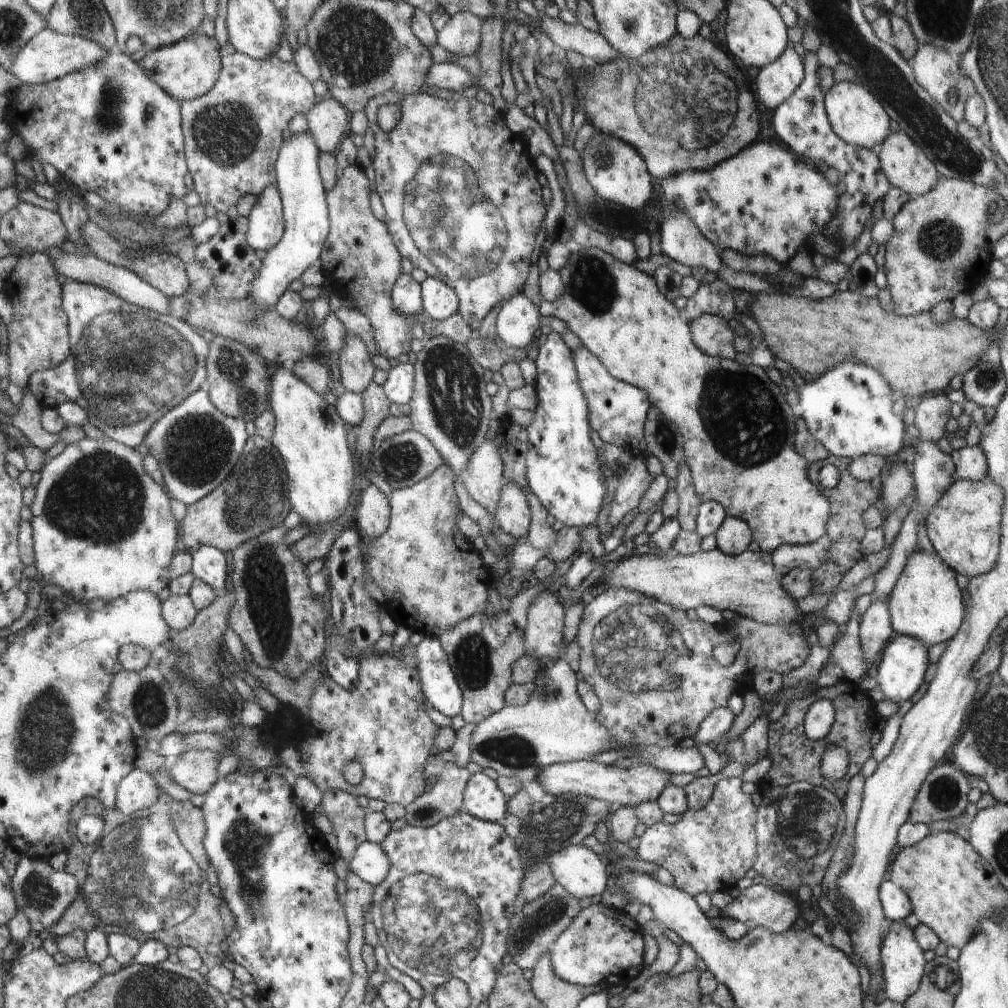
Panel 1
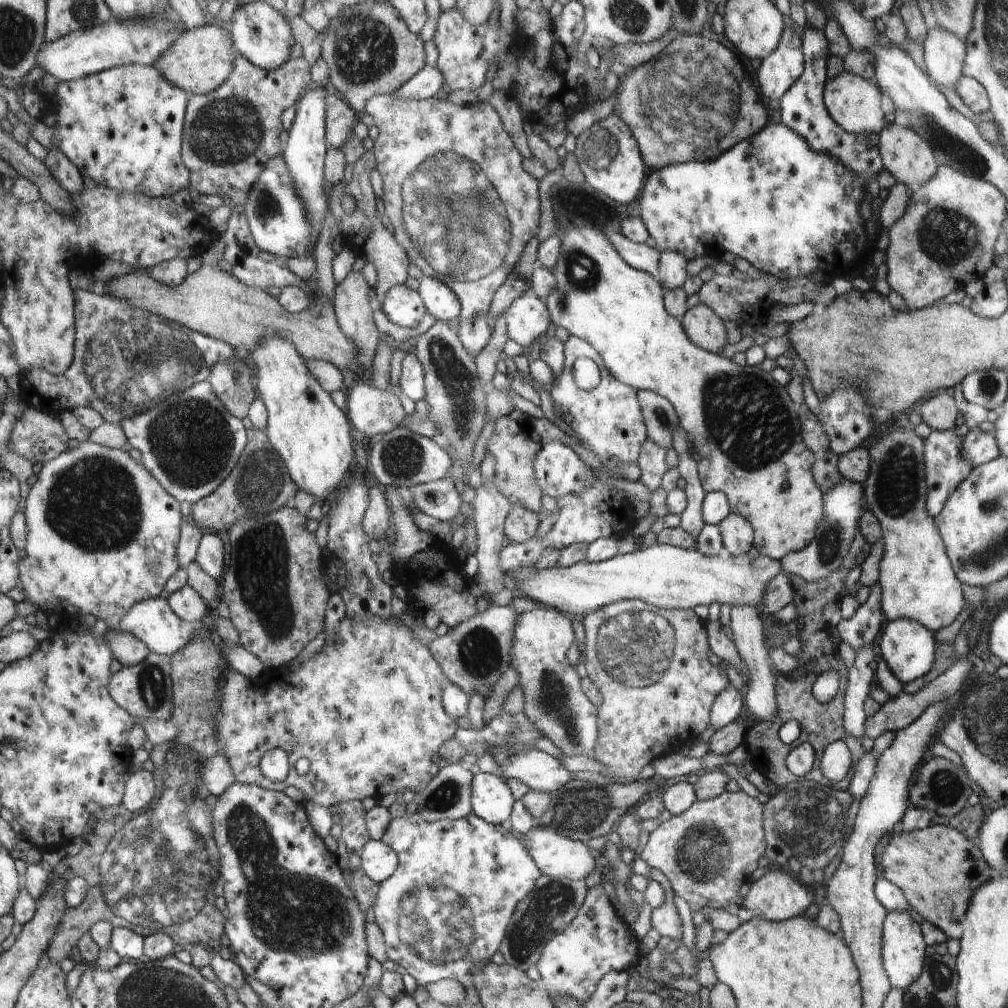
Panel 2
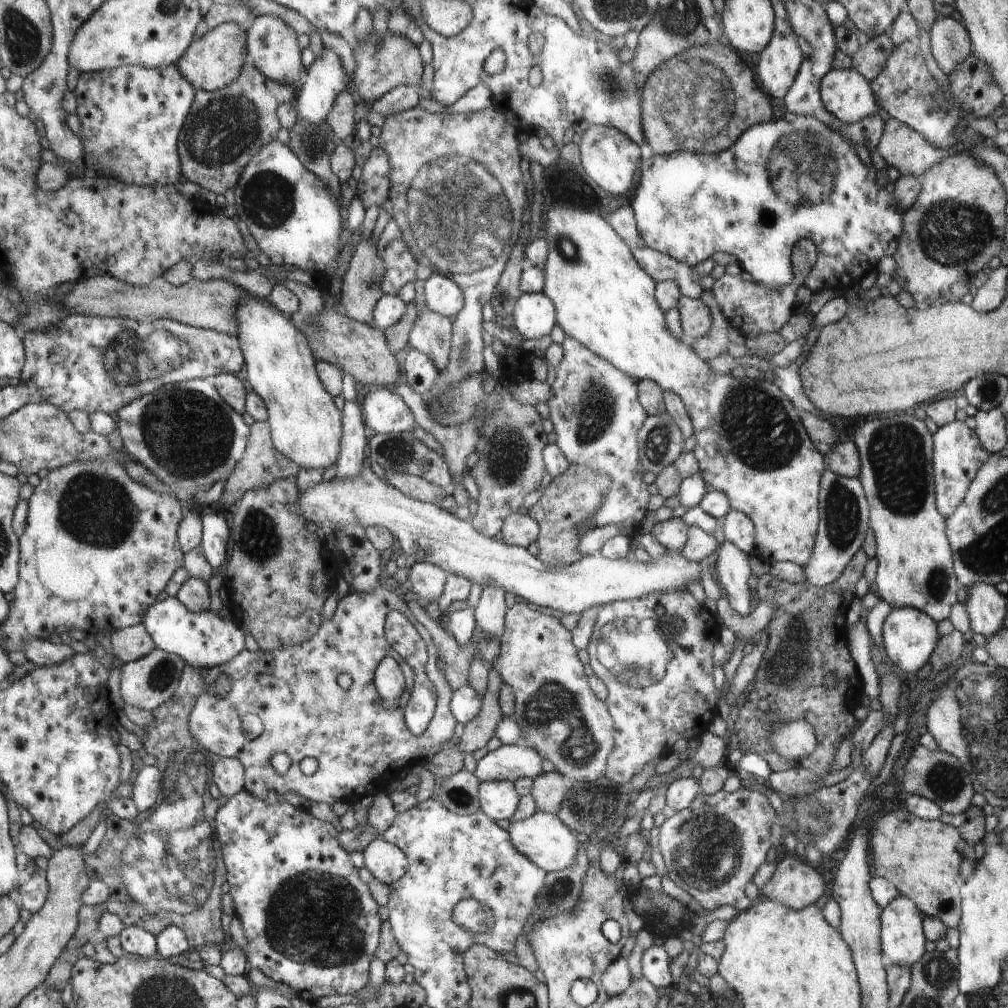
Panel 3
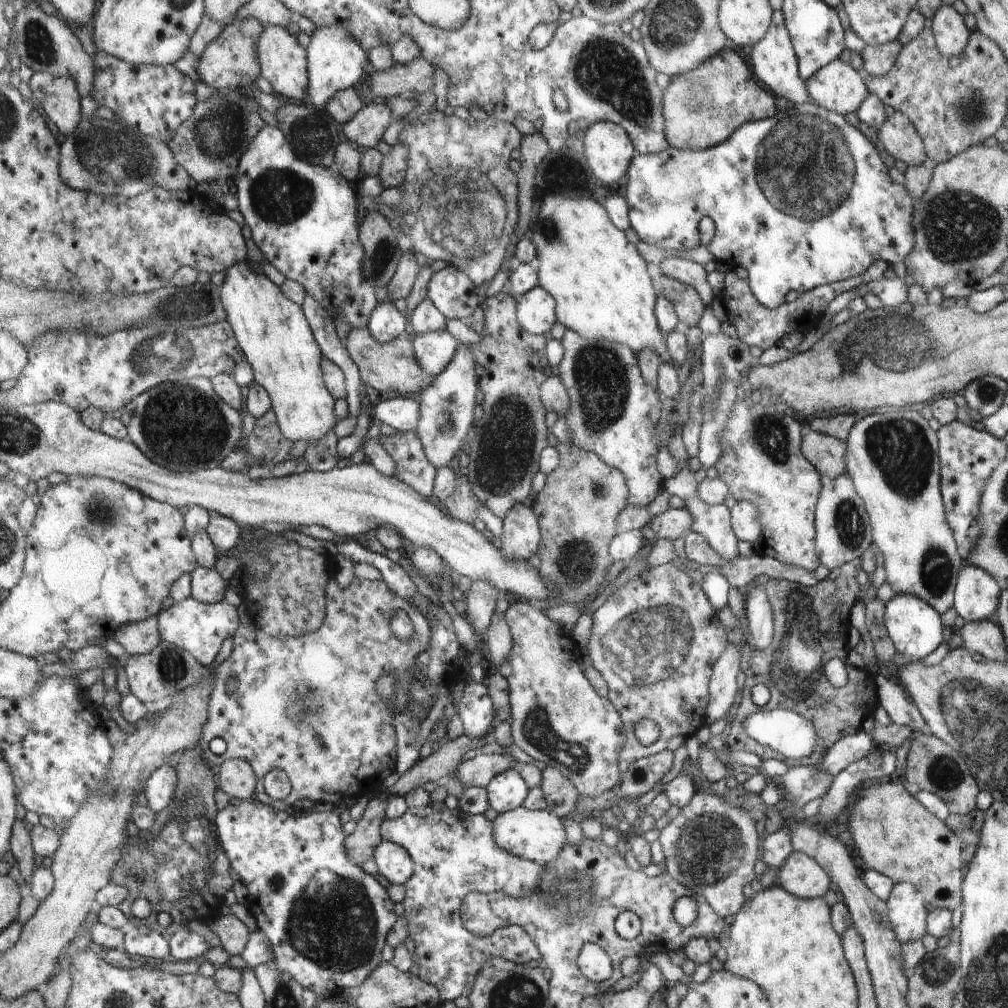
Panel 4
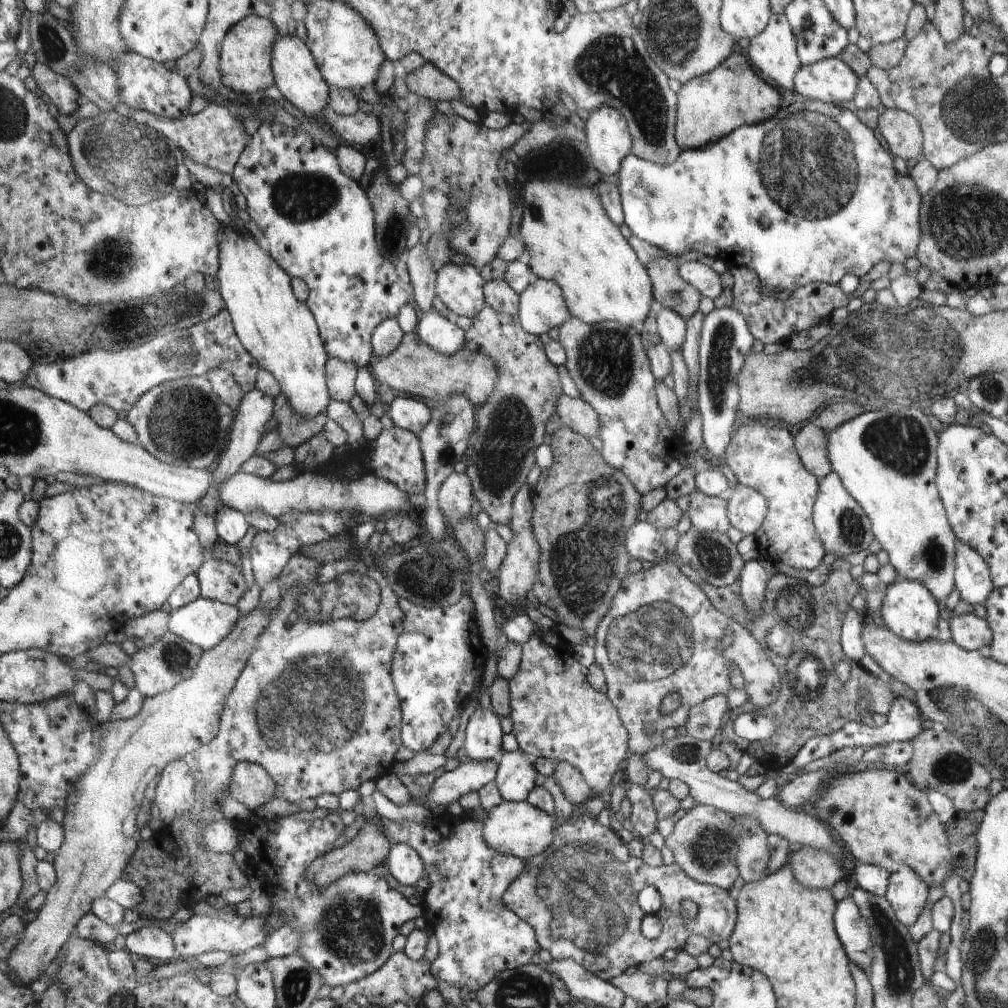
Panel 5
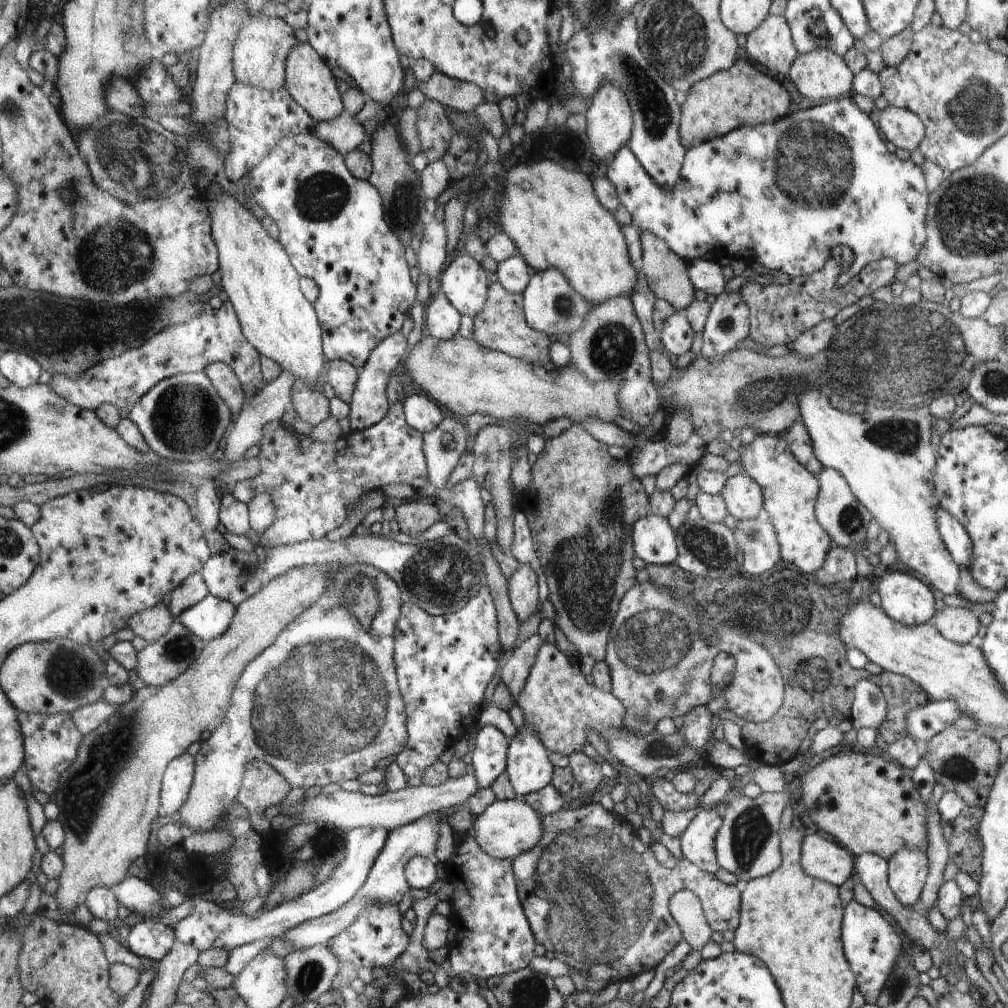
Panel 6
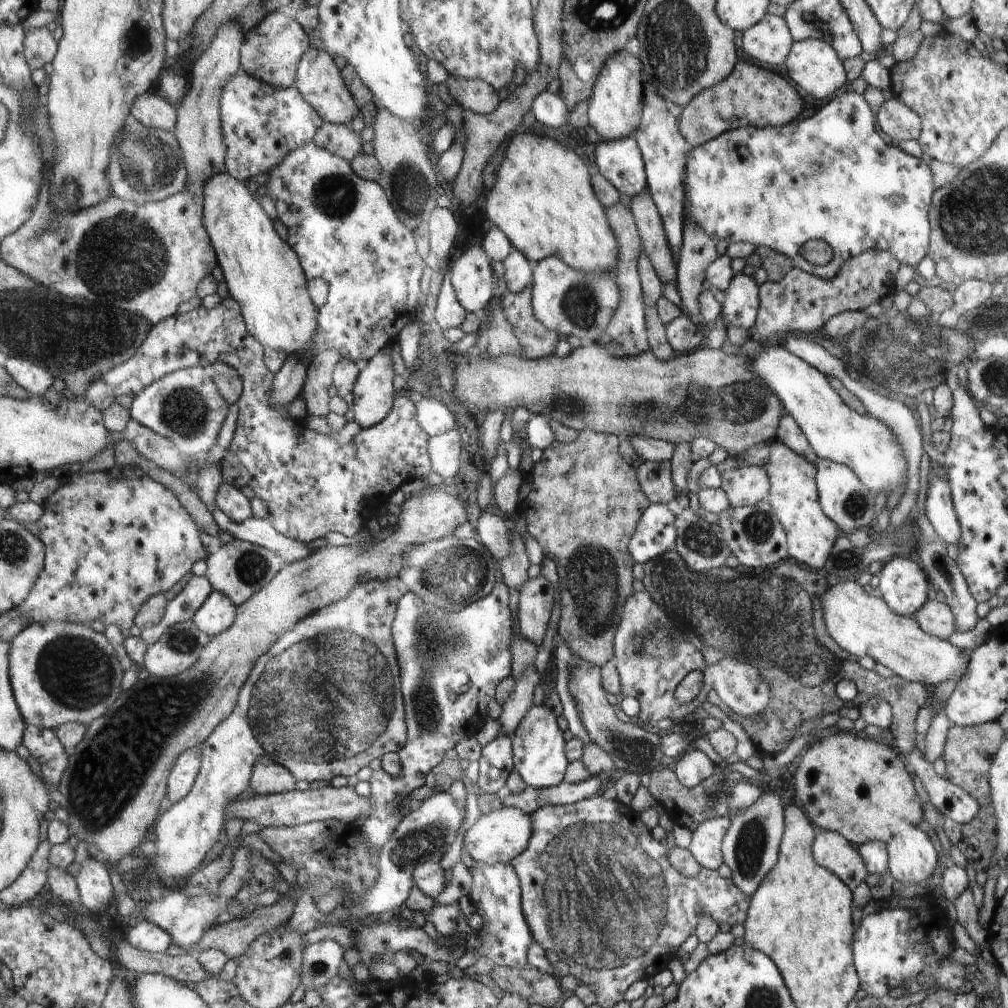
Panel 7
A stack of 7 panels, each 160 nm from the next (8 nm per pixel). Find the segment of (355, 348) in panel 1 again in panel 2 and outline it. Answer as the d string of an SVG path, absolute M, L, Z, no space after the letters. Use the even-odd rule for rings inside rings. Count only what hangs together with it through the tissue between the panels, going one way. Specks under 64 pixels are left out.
M350 271L346 278L335 286L332 302L337 315L337 322L345 335L356 343L356 346L359 348L359 361L361 366L364 367L372 366L381 337L372 318L375 309L374 303L370 298L372 290L374 290L374 287L366 283L366 278L360 271Z

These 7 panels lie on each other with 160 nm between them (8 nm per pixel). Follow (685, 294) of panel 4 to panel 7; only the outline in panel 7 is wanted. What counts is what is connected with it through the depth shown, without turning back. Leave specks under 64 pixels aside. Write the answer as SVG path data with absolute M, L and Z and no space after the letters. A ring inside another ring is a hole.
M648 188L641 196L632 198L629 208L632 211L645 253L652 261L659 279L662 282L676 282L676 260L669 246L664 219Z

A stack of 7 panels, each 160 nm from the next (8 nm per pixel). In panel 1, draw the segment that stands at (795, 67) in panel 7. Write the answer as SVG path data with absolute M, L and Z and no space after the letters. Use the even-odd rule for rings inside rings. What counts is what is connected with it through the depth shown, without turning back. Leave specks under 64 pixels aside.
M834 82L832 88L825 93L825 109L829 122L837 135L852 146L877 150L877 147L891 133L889 113L880 100L866 87L858 82Z

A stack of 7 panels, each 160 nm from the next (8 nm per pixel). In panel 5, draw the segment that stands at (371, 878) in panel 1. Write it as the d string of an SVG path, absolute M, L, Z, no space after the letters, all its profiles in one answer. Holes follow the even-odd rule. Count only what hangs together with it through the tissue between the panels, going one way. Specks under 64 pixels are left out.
M390 844L385 863L388 872L400 885L414 887L414 884L424 876L425 866L422 866L421 856L408 844Z

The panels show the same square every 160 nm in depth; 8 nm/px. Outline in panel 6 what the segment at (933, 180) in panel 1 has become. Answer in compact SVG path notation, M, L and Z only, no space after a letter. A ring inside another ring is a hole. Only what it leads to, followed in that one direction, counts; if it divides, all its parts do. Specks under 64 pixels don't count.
M887 105L878 116L878 126L886 140L895 147L910 152L920 146L925 138L925 123L914 111Z

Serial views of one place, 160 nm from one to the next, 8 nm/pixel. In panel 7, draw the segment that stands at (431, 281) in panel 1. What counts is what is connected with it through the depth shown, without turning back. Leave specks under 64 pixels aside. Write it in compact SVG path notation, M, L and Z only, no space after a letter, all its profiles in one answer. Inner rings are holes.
M471 245L454 261L451 274L454 290L466 312L483 312L492 298L494 286L494 274L484 246Z

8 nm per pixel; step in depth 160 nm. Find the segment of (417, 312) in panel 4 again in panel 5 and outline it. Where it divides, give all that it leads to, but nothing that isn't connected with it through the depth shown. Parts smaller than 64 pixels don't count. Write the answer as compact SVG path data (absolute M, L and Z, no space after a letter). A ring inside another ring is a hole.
M416 245L406 250L406 262L412 275L414 307L419 315L428 314L434 309L436 272L432 270L432 262L424 250L425 246Z

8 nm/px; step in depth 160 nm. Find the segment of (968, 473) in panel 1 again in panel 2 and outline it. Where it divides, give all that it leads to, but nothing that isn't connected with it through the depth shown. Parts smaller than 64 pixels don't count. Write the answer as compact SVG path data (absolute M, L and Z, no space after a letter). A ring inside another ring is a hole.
M978 426L970 429L963 438L963 457L968 459L973 468L984 464L1001 454L996 435L982 431Z

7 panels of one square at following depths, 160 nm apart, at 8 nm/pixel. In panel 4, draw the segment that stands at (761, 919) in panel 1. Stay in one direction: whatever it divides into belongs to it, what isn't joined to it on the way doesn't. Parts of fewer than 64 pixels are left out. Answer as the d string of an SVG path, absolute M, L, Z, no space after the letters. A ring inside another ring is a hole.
M792 851L779 868L776 885L803 899L824 896L830 888L829 873L814 859L800 851Z

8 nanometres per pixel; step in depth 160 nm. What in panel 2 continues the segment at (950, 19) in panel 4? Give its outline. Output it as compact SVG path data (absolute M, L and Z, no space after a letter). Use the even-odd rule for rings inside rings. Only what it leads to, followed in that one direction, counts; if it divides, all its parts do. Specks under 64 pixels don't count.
M934 26L927 32L923 44L930 79L940 86L955 88L964 74L968 52L965 40L949 30Z

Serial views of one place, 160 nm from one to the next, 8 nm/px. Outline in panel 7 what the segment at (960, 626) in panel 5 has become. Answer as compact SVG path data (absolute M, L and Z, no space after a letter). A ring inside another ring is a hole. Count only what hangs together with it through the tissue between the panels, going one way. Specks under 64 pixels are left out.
M937 599L925 602L911 617L914 617L922 631L936 638L946 639L957 632L952 608Z

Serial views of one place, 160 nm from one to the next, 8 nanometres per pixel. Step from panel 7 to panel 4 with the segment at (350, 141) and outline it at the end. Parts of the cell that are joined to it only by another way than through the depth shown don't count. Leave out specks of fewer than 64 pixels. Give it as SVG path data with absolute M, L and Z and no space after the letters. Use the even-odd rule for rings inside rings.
M386 104L364 105L347 123L339 126L345 137L362 148L374 148L383 140L386 128L392 123L390 107Z

